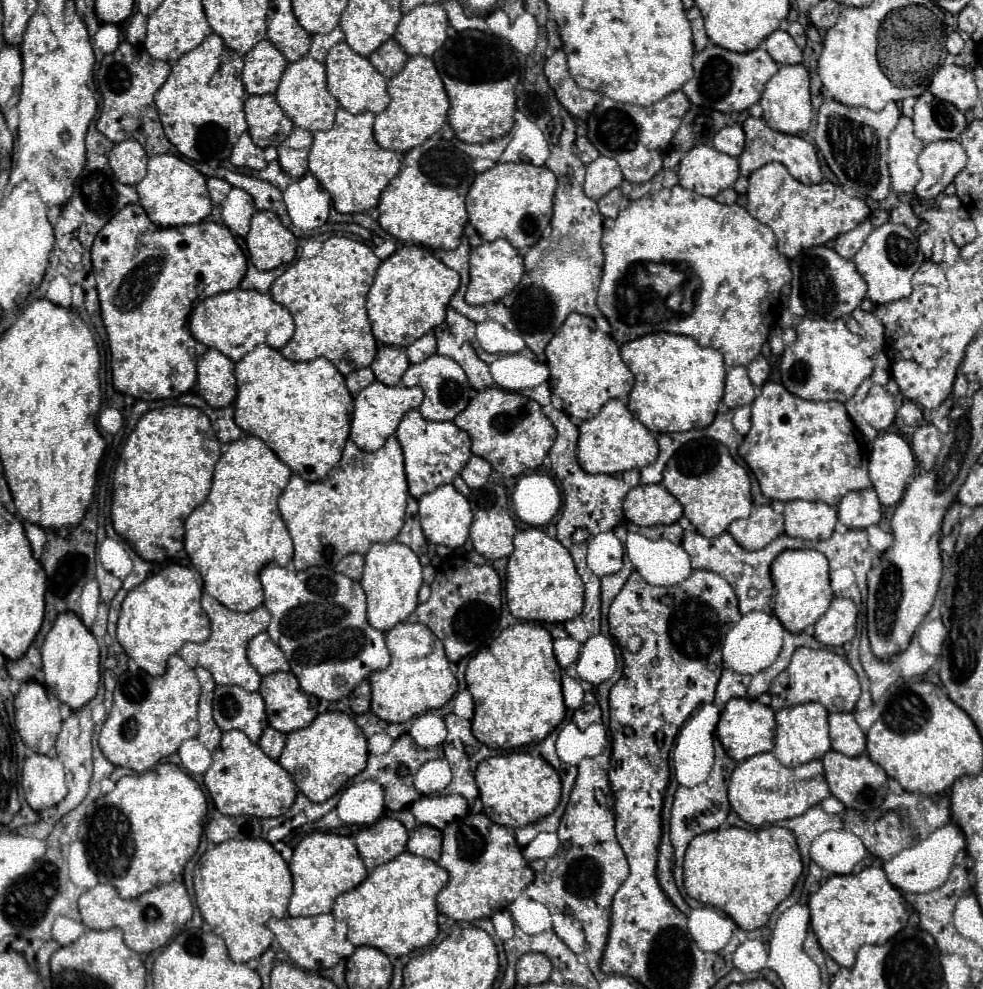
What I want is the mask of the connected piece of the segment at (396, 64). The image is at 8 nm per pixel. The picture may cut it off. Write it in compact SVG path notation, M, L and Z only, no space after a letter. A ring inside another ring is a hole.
M390 38L376 52L372 52L368 60L384 78L394 78L404 68L408 54L402 50L402 46L394 38Z

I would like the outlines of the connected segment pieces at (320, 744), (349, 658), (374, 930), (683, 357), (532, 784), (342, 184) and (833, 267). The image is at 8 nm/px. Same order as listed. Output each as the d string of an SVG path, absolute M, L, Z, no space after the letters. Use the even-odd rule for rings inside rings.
M324 712L310 726L286 734L286 746L280 756L280 764L292 774L298 790L315 803L322 803L338 793L360 770L364 770L366 760L368 738L344 712Z
M266 564L260 572L260 582L264 588L264 606L272 614L268 634L286 652L286 658L292 666L290 670L296 674L302 690L306 690L308 694L316 694L324 700L342 700L354 690L354 686L366 680L372 672L382 670L390 664L386 634L368 624L366 594L362 586L352 578L346 578L346 574L340 574L324 566L312 566L308 570L298 572L292 566ZM322 662L332 662L332 668L308 668Z
M402 852L398 858L376 866L356 888L342 892L334 902L332 915L348 924L348 940L354 946L374 946L391 957L425 949L438 934L436 896L446 886L448 872L436 862Z
M660 332L622 344L622 360L636 376L628 408L654 433L706 428L724 394L724 360L714 348L702 348L690 336Z
M512 752L502 756L490 756L478 764L476 784L480 788L480 800L484 814L498 824L520 828L550 814L562 792L560 774L542 756L528 752Z
M338 108L334 126L330 130L314 134L314 144L308 154L308 168L330 192L338 212L368 212L376 208L382 190L400 172L400 156L394 150L378 146L372 134L372 124L372 112L350 114L348 110Z
M812 246L802 250L796 258L790 260L792 280L790 280L790 312L800 318L824 318L836 320L846 318L850 312L860 306L866 296L866 282L858 272L854 260L842 258L836 250L828 246Z

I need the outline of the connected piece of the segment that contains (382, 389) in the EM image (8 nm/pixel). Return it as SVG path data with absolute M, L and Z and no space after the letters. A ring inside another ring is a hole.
M374 380L370 386L362 388L356 394L356 408L350 424L350 440L362 450L378 450L384 444L384 440L396 432L404 412L410 408L418 408L420 404L422 404L422 390L418 390L418 386L410 388L402 384L388 386Z

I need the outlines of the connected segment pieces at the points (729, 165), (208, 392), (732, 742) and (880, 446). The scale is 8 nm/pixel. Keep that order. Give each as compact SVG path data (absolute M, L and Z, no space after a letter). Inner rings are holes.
M694 146L688 150L678 168L680 184L702 196L716 196L724 188L732 188L740 176L738 160L718 152L714 146Z
M214 348L208 350L198 360L196 392L214 408L232 404L238 392L234 362Z
M732 698L730 702L726 702L718 722L718 738L720 742L724 738L726 752L738 762L760 752L770 752L774 748L774 730L776 730L774 708L764 706L754 698Z
M884 432L874 440L870 482L884 506L892 506L902 498L906 478L914 472L914 464L914 452L900 434Z

